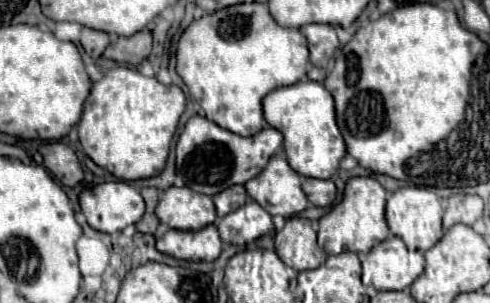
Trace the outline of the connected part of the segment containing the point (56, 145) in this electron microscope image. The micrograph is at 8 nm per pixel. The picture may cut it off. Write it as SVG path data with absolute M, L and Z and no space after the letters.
M46 142L40 148L44 166L64 184L76 186L82 180L82 168L74 150L62 142Z

